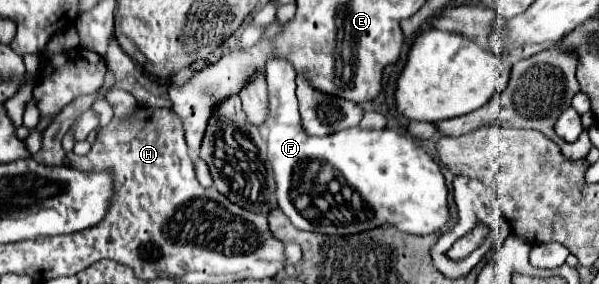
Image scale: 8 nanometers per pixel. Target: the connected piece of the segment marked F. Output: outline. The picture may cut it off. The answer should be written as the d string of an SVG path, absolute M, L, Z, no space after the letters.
M268 60L266 82L270 92L268 158L276 176L276 194L280 210L300 230L318 234L356 234L380 224L394 224L408 234L434 234L452 218L448 208L448 186L438 164L408 136L396 129L362 130L358 126L324 138L308 136L300 124L296 100L296 72L286 60Z

